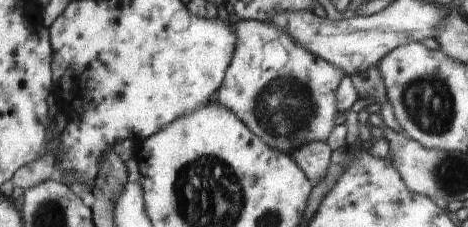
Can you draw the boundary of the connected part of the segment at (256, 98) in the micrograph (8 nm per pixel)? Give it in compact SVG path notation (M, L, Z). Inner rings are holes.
M240 20L233 25L233 29L237 35L237 45L217 91L218 102L237 115L269 147L287 155L306 142L326 142L331 130L336 126L338 109L335 92L346 77L343 71L303 49L285 31L279 31L268 21Z

